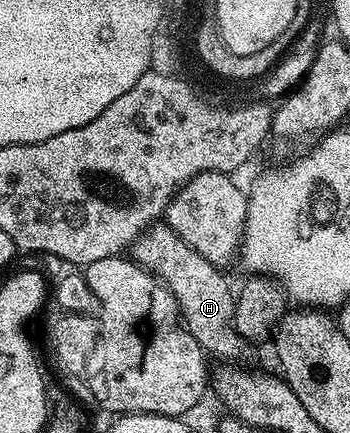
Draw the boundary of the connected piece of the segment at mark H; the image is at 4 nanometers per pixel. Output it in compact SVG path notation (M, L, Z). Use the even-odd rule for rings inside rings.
M159 221L138 238L129 248L129 258L149 271L171 291L182 312L182 321L201 345L207 356L220 361L238 361L248 347L247 340L238 336L234 327L235 288L225 279L223 272L212 265L212 261L200 257L184 237L180 237L165 221Z

